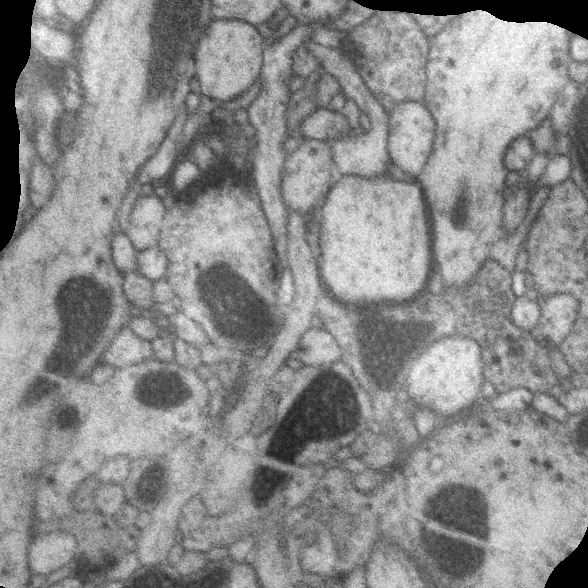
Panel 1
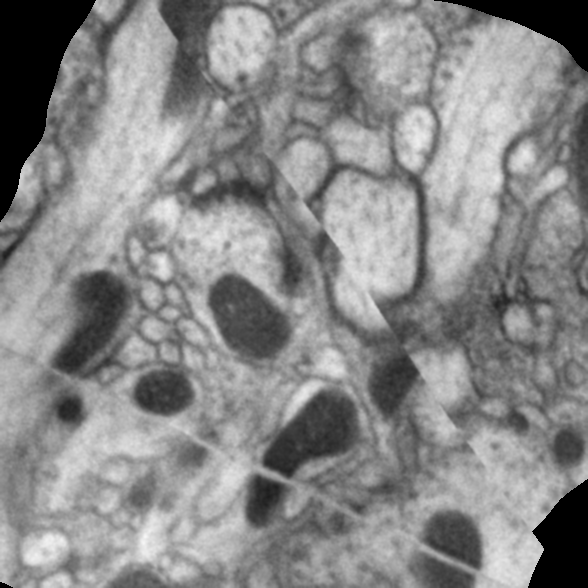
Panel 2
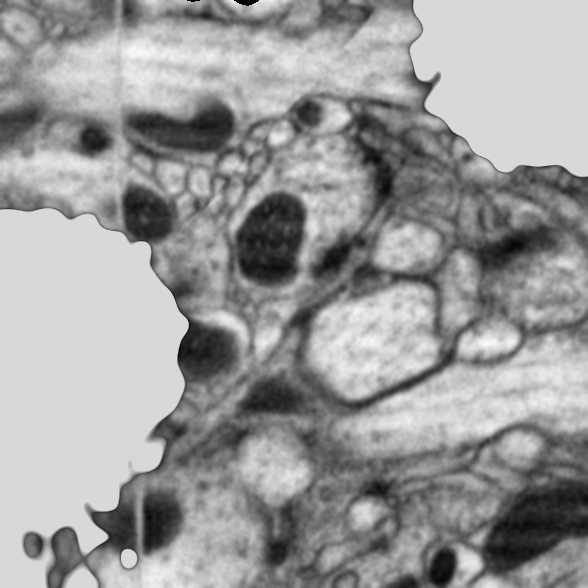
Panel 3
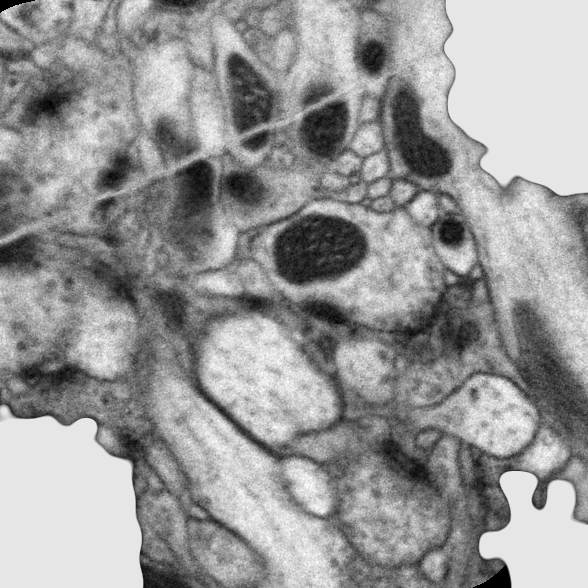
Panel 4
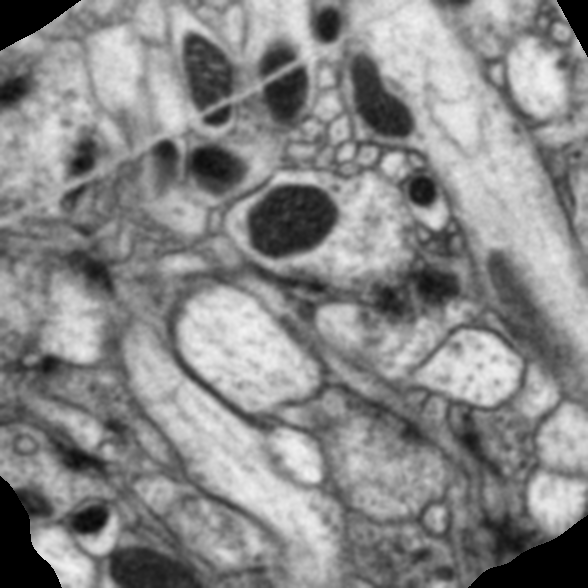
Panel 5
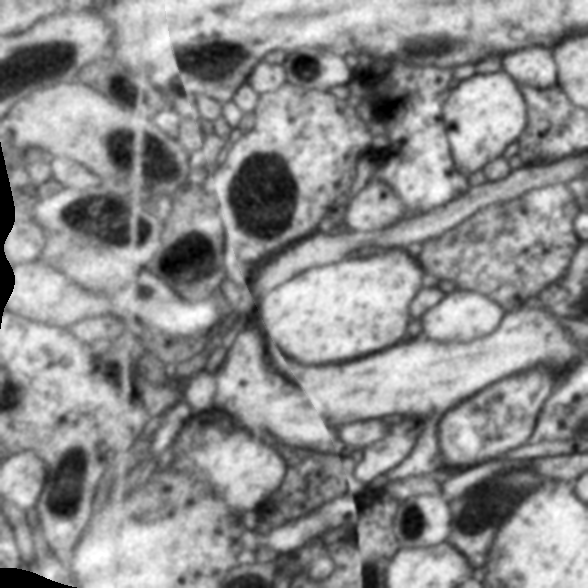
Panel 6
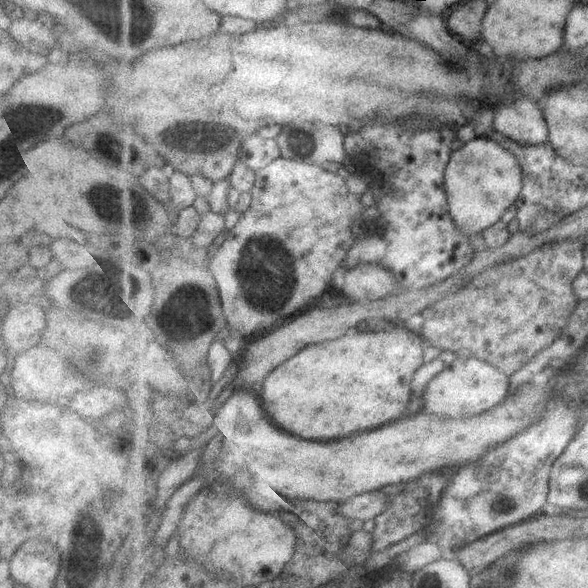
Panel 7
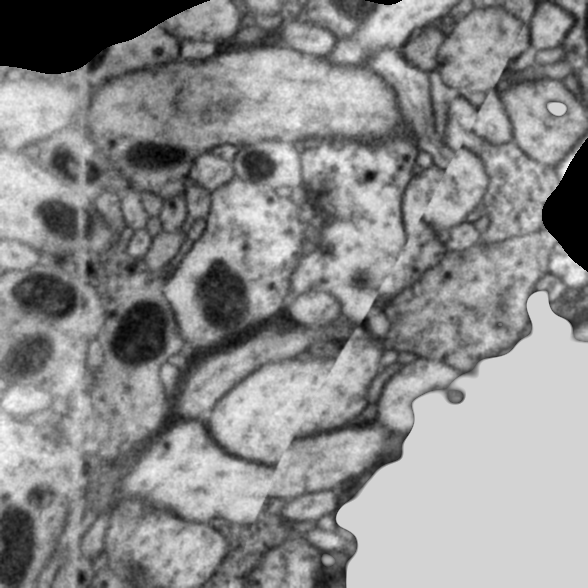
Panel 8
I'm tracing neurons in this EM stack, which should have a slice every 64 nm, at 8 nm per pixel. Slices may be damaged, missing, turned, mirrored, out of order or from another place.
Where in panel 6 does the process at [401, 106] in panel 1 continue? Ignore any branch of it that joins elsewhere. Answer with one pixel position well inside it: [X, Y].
[465, 316]

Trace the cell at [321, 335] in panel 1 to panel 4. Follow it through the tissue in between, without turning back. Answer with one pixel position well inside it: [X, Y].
[222, 284]

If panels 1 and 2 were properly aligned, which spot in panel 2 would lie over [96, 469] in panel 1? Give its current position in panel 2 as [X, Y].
[93, 467]

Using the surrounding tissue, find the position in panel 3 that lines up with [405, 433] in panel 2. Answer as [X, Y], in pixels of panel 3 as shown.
[234, 428]

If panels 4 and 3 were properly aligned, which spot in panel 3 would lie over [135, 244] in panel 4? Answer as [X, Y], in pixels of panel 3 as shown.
[195, 408]

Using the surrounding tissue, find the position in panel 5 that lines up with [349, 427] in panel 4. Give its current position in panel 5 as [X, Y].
[337, 393]

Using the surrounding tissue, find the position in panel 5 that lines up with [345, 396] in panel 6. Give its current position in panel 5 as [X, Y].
[164, 396]

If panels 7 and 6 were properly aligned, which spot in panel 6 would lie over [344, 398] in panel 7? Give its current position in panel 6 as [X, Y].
[337, 325]

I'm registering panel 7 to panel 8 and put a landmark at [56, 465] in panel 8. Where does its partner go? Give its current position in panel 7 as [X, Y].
[119, 464]

